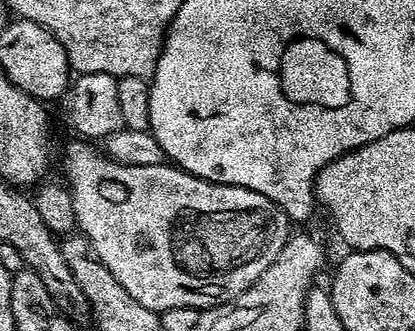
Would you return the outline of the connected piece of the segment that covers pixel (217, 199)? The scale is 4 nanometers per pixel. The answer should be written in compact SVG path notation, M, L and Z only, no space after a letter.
M76 138L76 141L64 152L64 170L68 188L71 189L73 198L73 210L76 215L76 228L85 236L88 243L92 245L92 251L97 260L101 260L110 274L122 282L126 289L126 294L130 298L135 298L137 302L142 302L155 312L165 312L174 306L190 306L191 308L206 309L214 308L217 304L227 304L229 300L235 300L249 288L267 268L271 266L282 254L290 235L290 217L278 207L270 198L258 194L254 190L246 190L242 186L230 186L229 184L215 184L209 180L198 178L189 172L183 172L181 168L173 166L171 163L155 164L154 166L134 166L133 164L123 164L112 159L105 154L95 143L84 138Z

